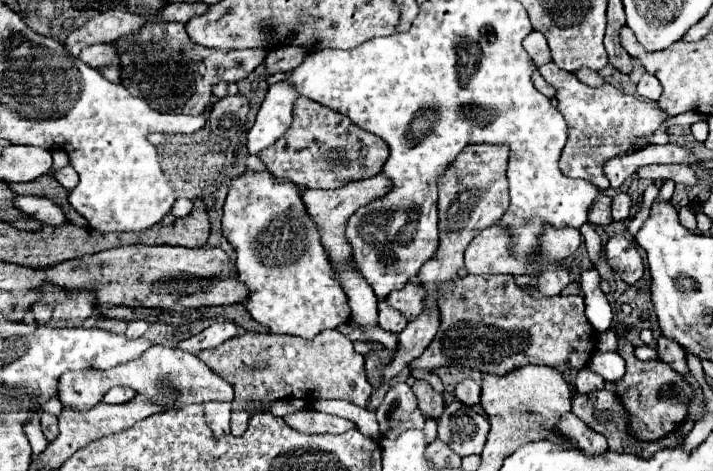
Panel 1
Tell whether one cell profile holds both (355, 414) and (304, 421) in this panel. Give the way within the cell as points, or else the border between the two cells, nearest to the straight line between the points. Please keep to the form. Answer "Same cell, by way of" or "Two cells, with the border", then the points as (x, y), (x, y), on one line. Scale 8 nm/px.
Two cells, with the border (311, 407), (313, 409), (319, 410), (320, 412), (327, 412), (345, 418), (346, 420), (350, 420), (350, 422), (354, 423), (355, 427)

